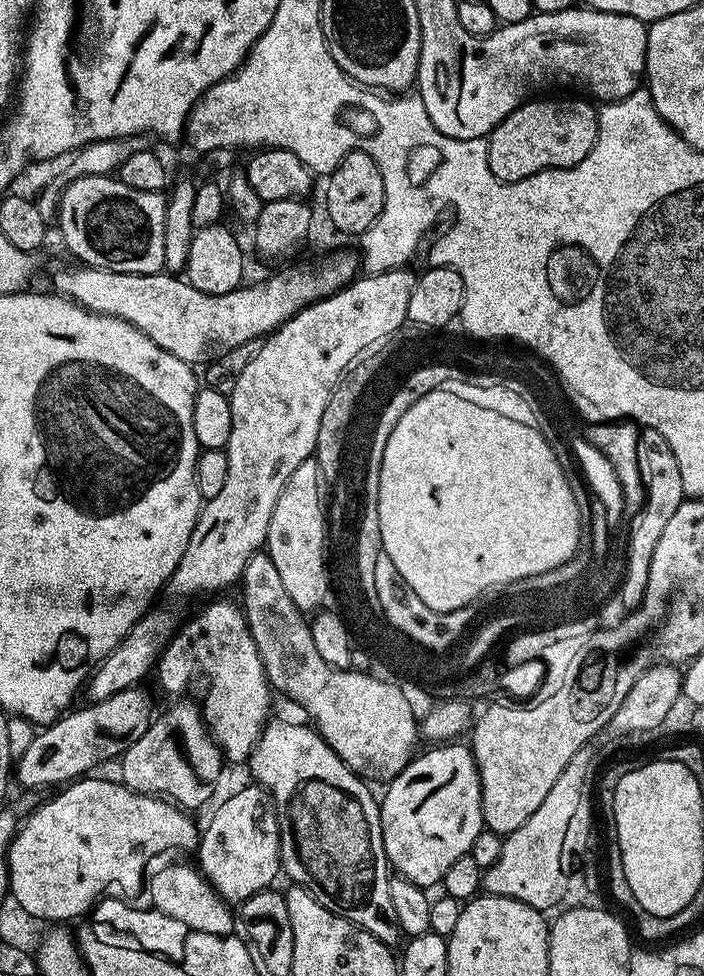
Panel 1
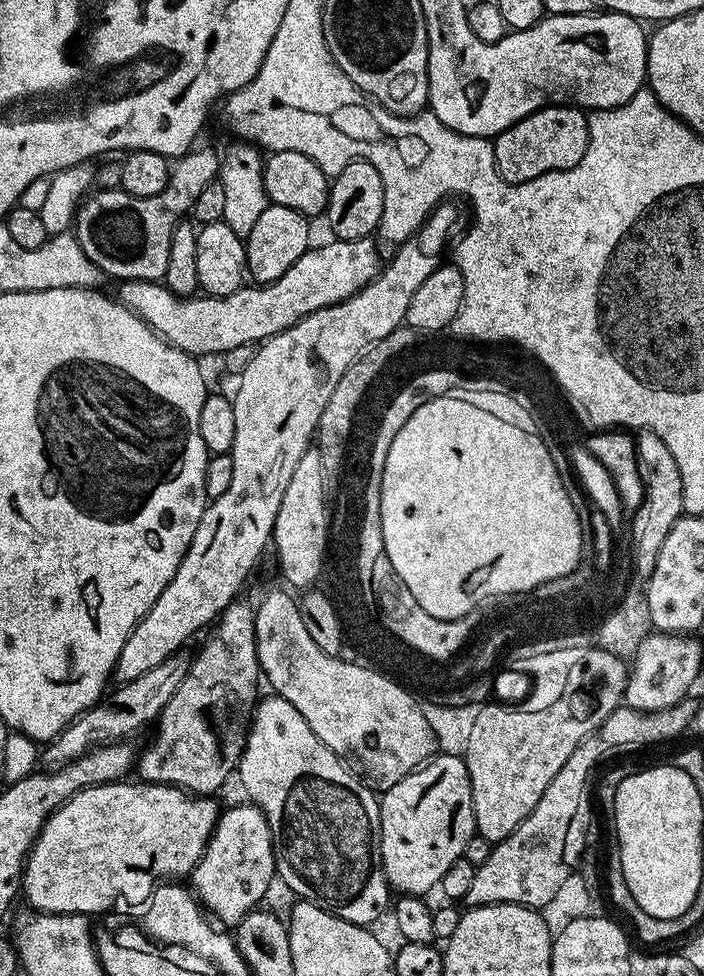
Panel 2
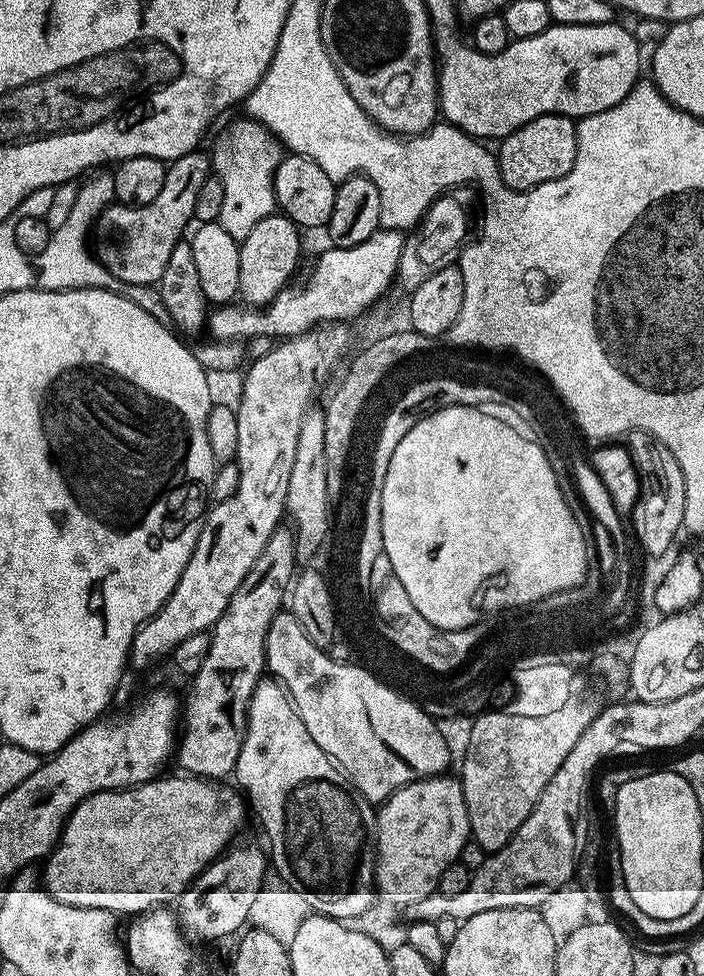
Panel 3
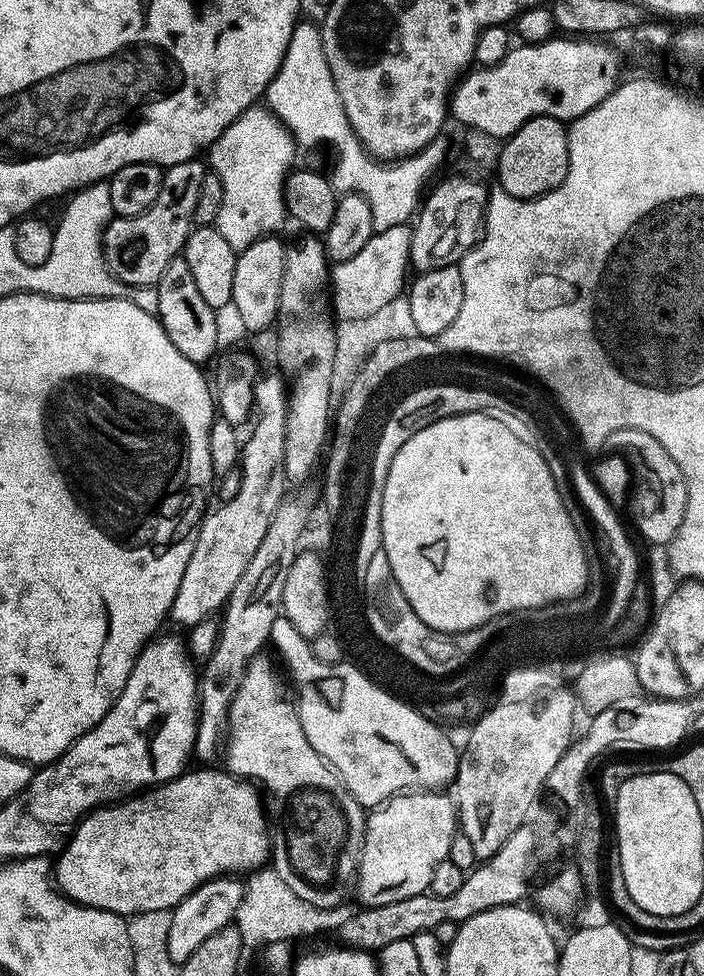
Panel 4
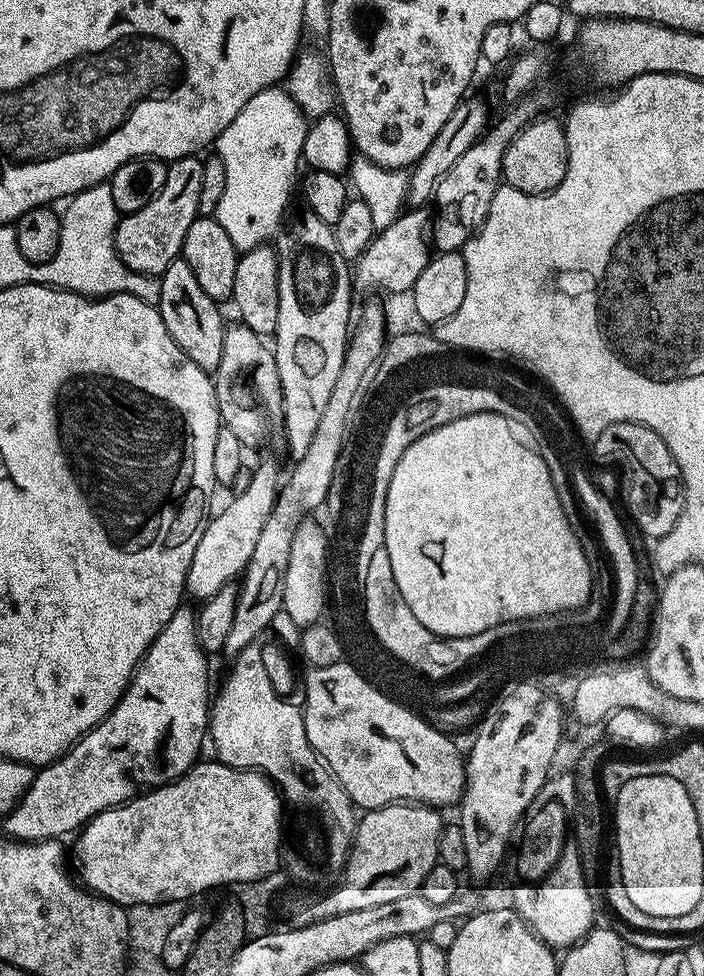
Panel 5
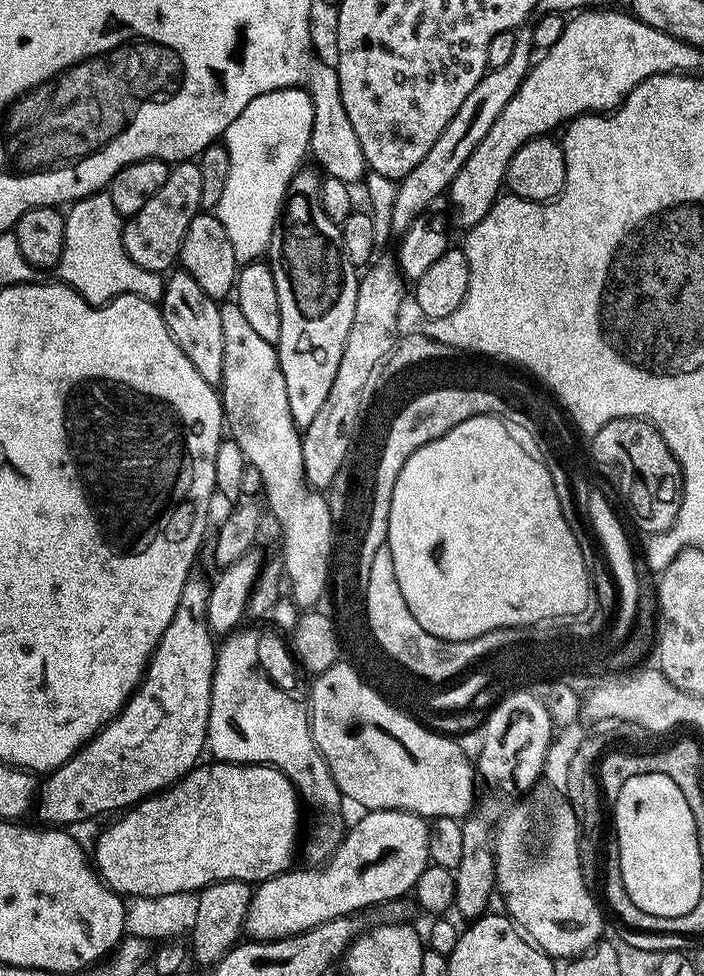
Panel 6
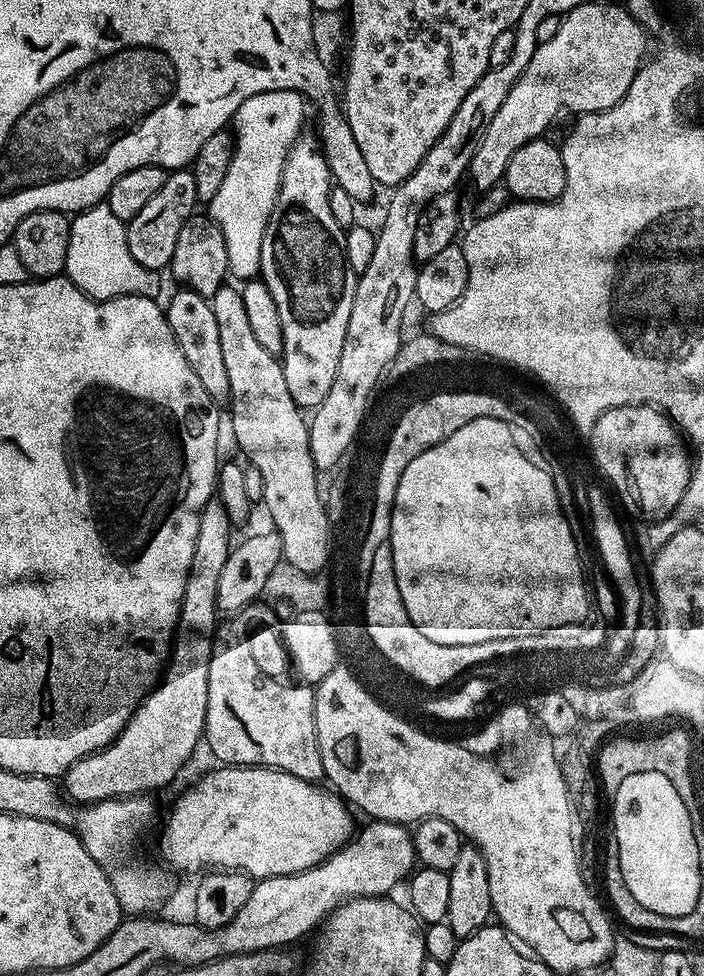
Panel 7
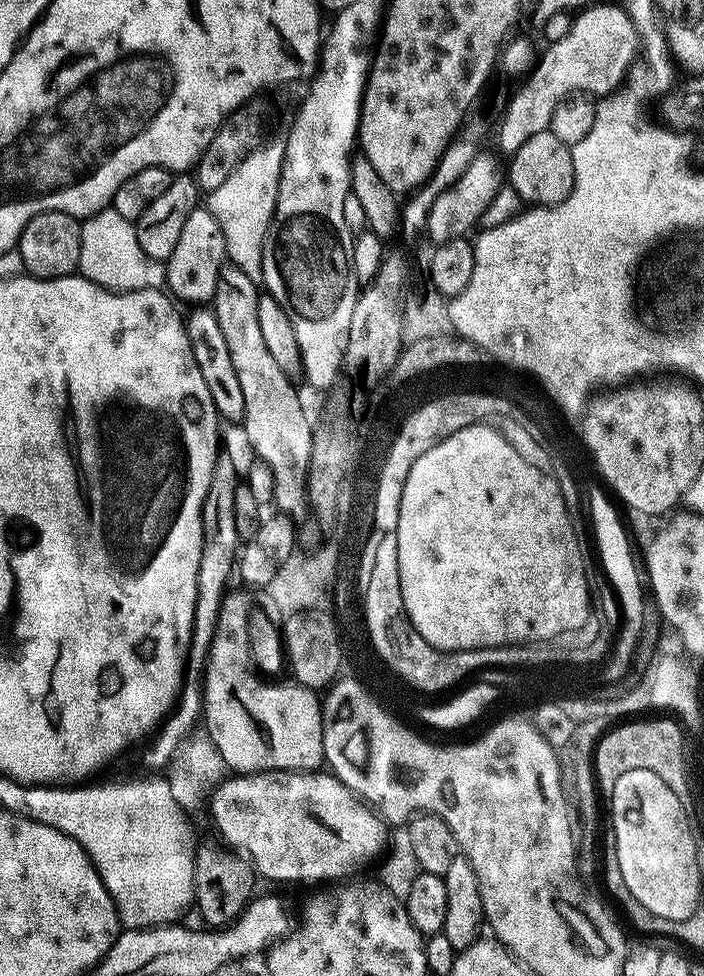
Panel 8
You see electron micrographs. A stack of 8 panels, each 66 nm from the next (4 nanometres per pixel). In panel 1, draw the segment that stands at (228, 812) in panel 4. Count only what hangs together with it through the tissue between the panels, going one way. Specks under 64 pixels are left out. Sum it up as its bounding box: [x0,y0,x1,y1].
[8,778,201,922]

